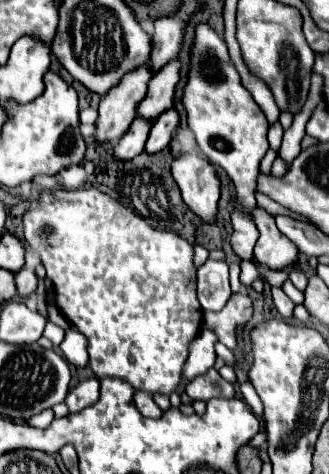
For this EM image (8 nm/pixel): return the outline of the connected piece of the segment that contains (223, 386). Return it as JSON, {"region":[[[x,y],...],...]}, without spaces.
{"region":[[[210,368],[206,374],[190,380],[184,390],[192,400],[204,400],[204,402],[208,398],[232,398],[236,394],[234,386],[230,382],[226,382],[216,372],[216,368]]]}

